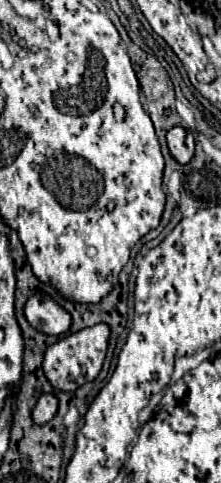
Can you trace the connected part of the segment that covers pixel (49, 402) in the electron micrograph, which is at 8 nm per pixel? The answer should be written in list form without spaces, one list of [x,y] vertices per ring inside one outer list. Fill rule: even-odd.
[[[43,394],[33,408],[33,420],[37,424],[47,424],[55,414],[57,414],[57,398],[53,394]]]

